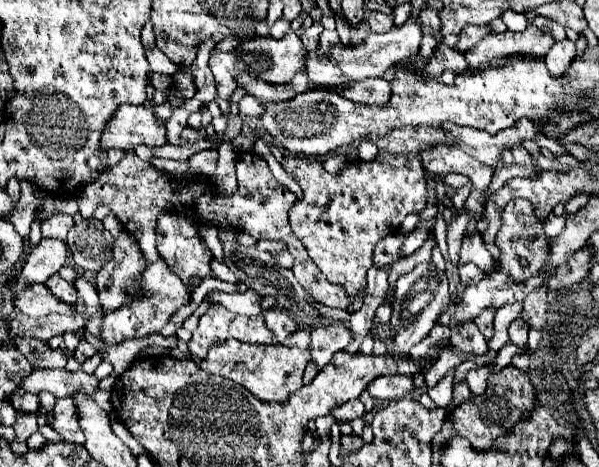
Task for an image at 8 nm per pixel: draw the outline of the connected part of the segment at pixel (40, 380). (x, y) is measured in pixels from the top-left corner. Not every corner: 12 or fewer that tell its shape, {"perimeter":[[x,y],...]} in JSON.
{"perimeter":[[34,369],[16,393],[50,391],[60,397],[82,385],[106,413],[112,411],[110,391],[84,371]]}

